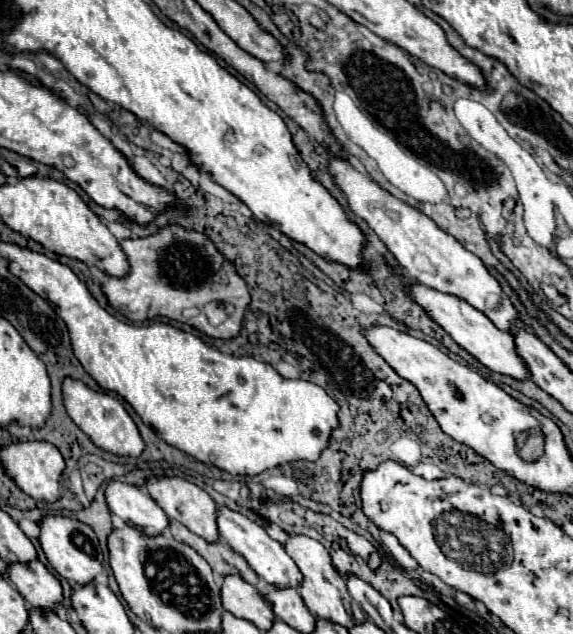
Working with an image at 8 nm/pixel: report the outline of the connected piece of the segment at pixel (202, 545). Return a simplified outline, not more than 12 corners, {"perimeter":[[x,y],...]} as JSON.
{"perimeter":[[181,522],[167,530],[199,552],[215,574],[239,574],[257,584],[255,570],[225,542],[205,542]]}

